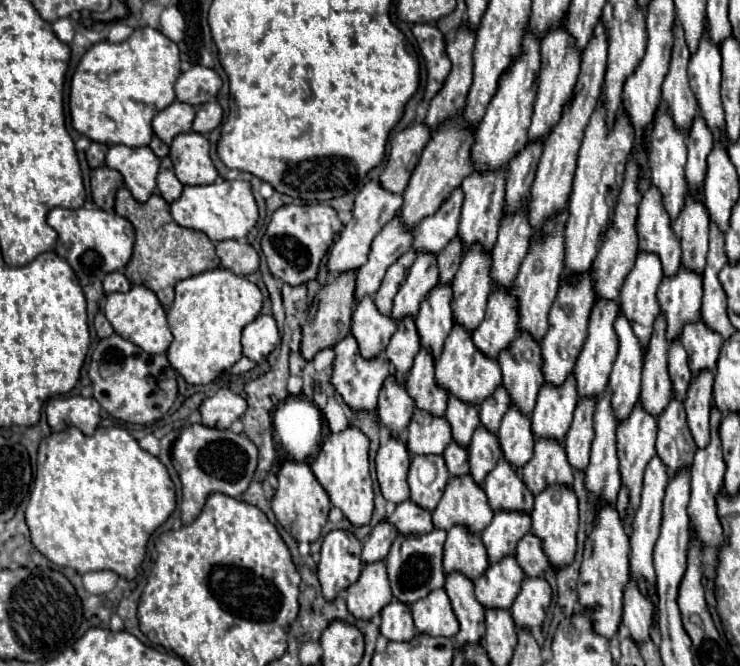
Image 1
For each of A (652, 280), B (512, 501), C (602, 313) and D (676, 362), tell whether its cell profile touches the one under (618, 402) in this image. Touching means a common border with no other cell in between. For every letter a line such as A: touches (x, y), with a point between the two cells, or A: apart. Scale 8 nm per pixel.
A: touches (632, 328)
B: apart
C: touches (617, 348)
D: apart

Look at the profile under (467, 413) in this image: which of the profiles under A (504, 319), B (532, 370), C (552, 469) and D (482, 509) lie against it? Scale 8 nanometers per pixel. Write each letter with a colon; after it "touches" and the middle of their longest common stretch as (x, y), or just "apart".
A: apart
B: apart
C: apart
D: apart

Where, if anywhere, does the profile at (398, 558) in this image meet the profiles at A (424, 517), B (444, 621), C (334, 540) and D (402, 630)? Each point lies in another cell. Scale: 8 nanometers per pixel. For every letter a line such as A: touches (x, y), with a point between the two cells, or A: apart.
A: touches (417, 533)
B: touches (427, 595)
C: apart
D: touches (401, 602)

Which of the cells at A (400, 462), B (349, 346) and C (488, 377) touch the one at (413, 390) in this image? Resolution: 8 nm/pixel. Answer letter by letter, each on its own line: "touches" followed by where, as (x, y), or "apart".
A: apart
B: apart
C: touches (435, 381)

